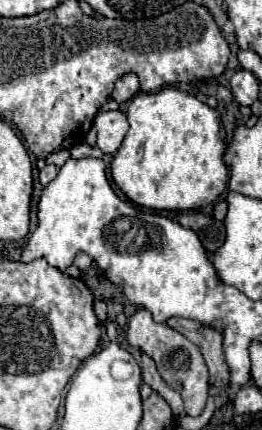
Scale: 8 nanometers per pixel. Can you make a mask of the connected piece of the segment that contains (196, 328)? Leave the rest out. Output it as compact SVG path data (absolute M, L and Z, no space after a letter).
M180 316L166 320L166 326L178 330L202 350L202 356L210 370L210 386L226 388L230 382L230 372L228 372L228 364L226 364L224 350L222 350L222 340L224 340L222 332L218 328L204 326L196 320L188 320Z

